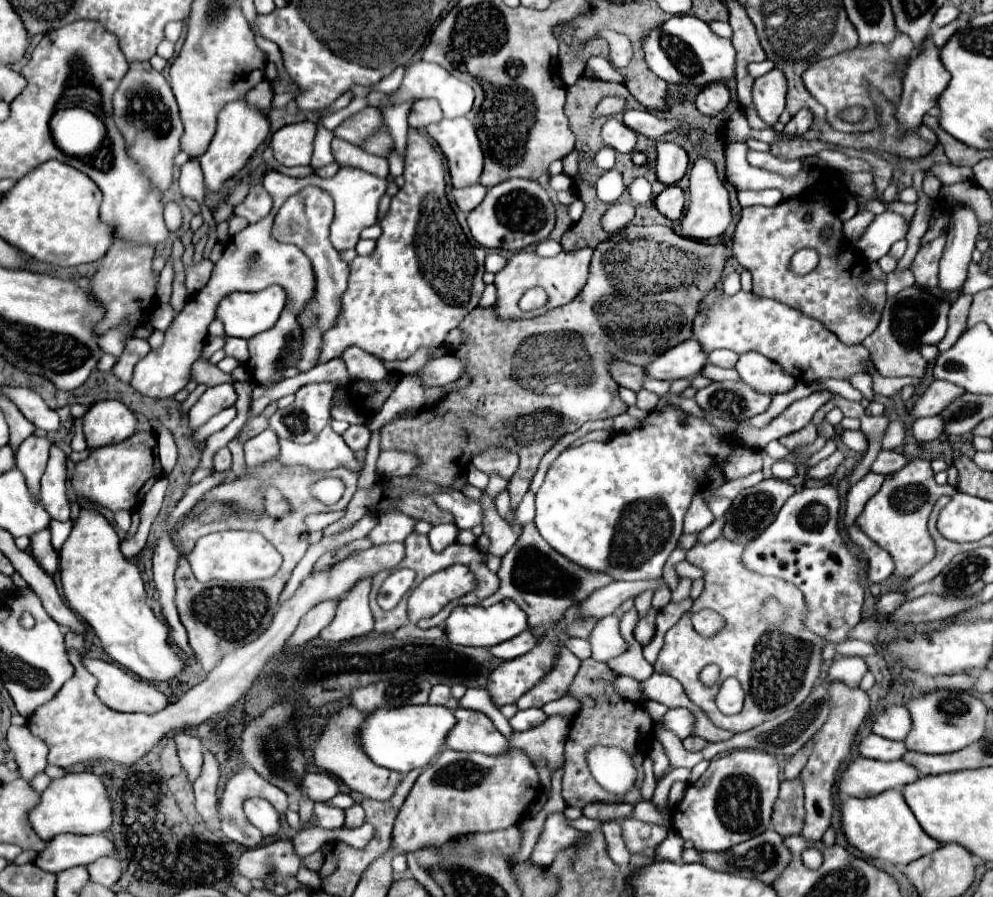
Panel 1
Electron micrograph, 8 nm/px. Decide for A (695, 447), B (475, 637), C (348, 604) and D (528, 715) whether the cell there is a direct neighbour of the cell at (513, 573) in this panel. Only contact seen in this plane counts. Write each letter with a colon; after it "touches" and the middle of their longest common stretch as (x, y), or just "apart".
A: touches (569, 559)
B: touches (509, 599)
C: apart
D: apart

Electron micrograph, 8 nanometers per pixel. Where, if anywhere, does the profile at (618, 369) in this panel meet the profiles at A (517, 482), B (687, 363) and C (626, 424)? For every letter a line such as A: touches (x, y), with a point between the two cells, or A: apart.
A: touches (622, 361)
B: touches (645, 372)
C: apart

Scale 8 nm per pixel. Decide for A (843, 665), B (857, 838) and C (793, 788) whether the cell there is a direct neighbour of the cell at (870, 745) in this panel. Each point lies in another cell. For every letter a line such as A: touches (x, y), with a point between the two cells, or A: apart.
A: apart
B: apart
C: apart

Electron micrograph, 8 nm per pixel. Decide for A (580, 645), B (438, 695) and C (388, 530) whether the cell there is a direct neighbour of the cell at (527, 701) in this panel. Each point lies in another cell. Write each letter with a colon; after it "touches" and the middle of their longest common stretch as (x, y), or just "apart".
A: touches (573, 653)
B: apart
C: apart

